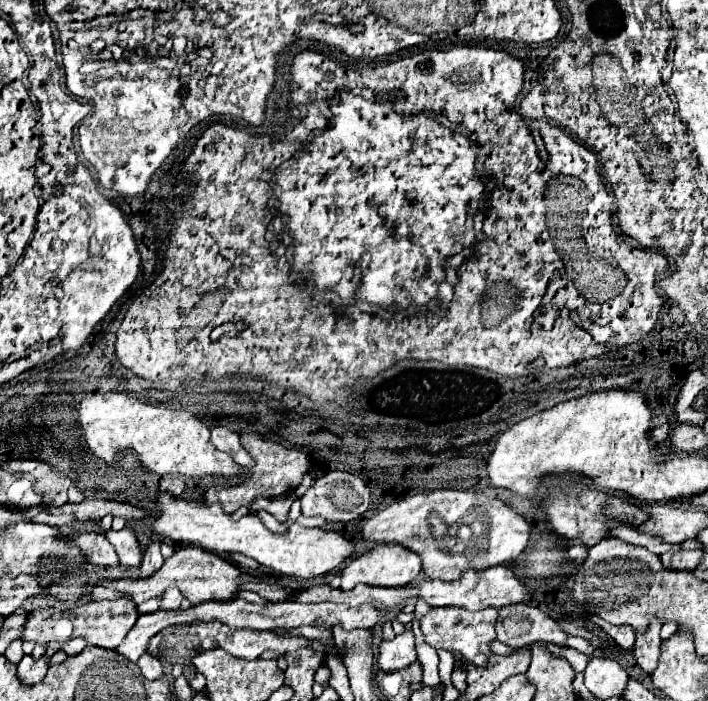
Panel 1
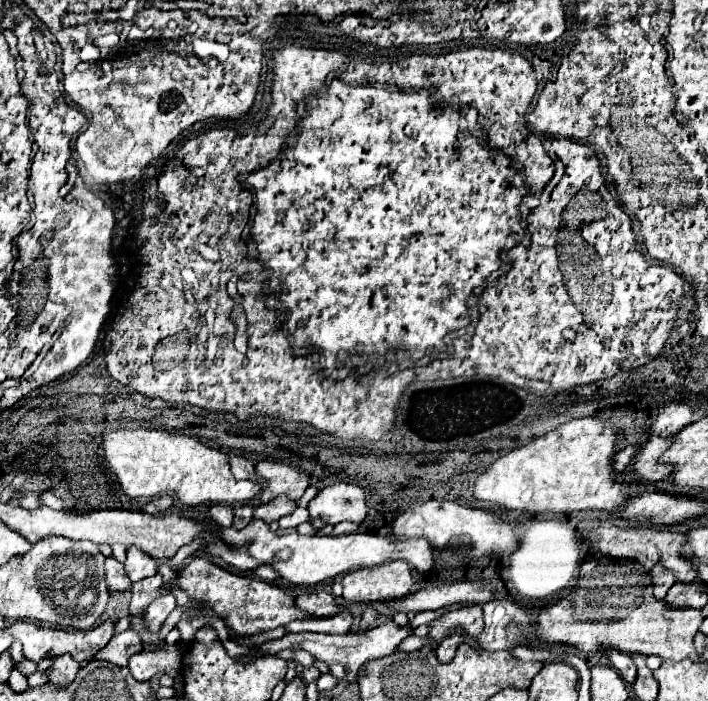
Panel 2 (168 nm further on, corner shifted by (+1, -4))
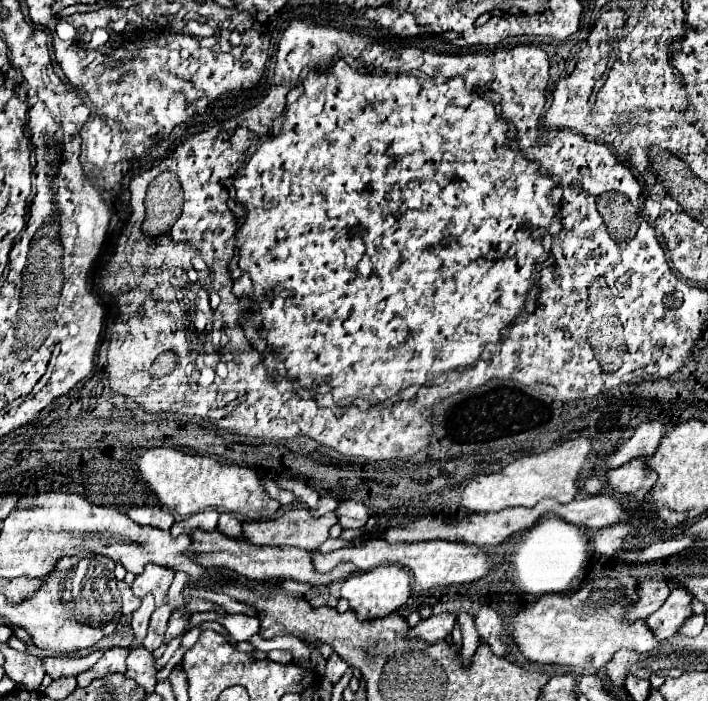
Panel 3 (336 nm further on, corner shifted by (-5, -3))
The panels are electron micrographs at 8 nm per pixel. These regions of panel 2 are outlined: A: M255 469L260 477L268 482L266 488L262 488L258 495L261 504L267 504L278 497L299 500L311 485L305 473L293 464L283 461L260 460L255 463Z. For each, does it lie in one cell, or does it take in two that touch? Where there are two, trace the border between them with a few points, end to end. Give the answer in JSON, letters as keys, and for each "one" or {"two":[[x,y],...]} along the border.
{"A":"one"}

